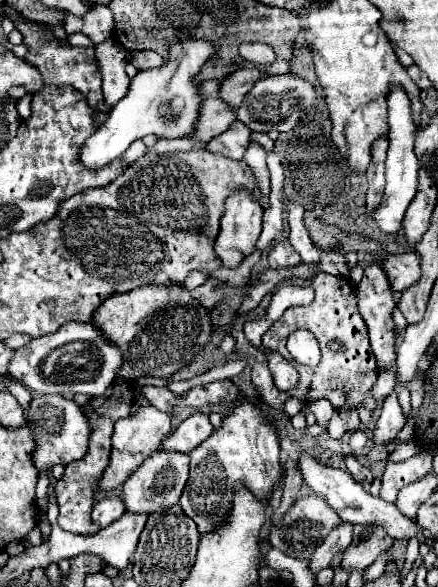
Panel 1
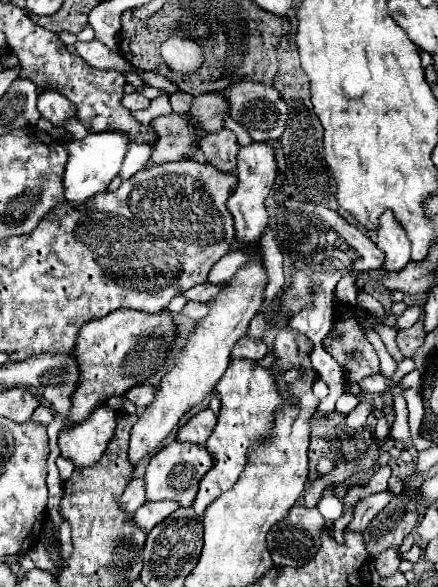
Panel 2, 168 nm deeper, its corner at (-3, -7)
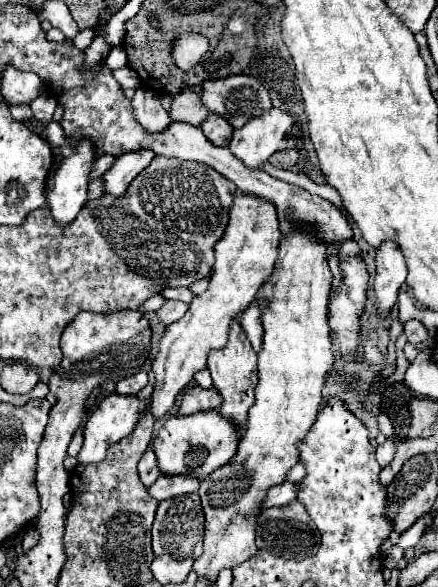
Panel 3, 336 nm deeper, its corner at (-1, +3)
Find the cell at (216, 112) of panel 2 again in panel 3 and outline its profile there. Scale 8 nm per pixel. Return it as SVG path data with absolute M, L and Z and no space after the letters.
M182 91L172 97L172 107L170 107L172 121L184 121L184 123L200 127L206 115L208 111L200 103L200 97L196 91Z

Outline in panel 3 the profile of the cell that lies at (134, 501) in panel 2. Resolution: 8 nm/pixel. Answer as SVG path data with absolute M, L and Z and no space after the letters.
M148 447L146 453L142 455L142 459L138 463L138 475L146 487L150 487L152 481L156 481L156 477L160 477L160 467L156 465L156 453L152 453L152 447Z

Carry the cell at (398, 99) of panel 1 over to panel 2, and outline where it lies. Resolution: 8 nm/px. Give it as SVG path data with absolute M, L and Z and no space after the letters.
M384 211L378 219L378 239L376 245L384 251L386 261L382 265L384 271L402 271L406 263L410 261L410 239L406 235L406 229L394 219L392 211Z

